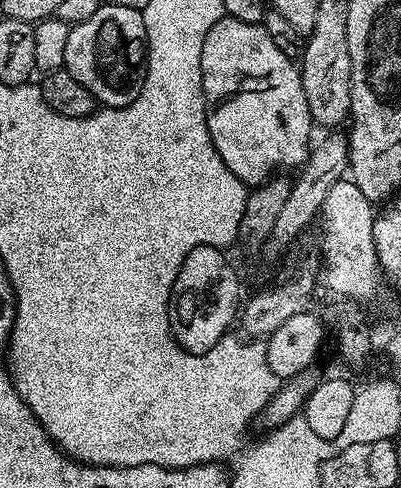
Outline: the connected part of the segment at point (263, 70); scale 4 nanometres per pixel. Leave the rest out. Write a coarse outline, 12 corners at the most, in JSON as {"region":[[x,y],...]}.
{"region":[[215,21],[201,80],[235,177],[297,169],[315,124],[261,23]]}

